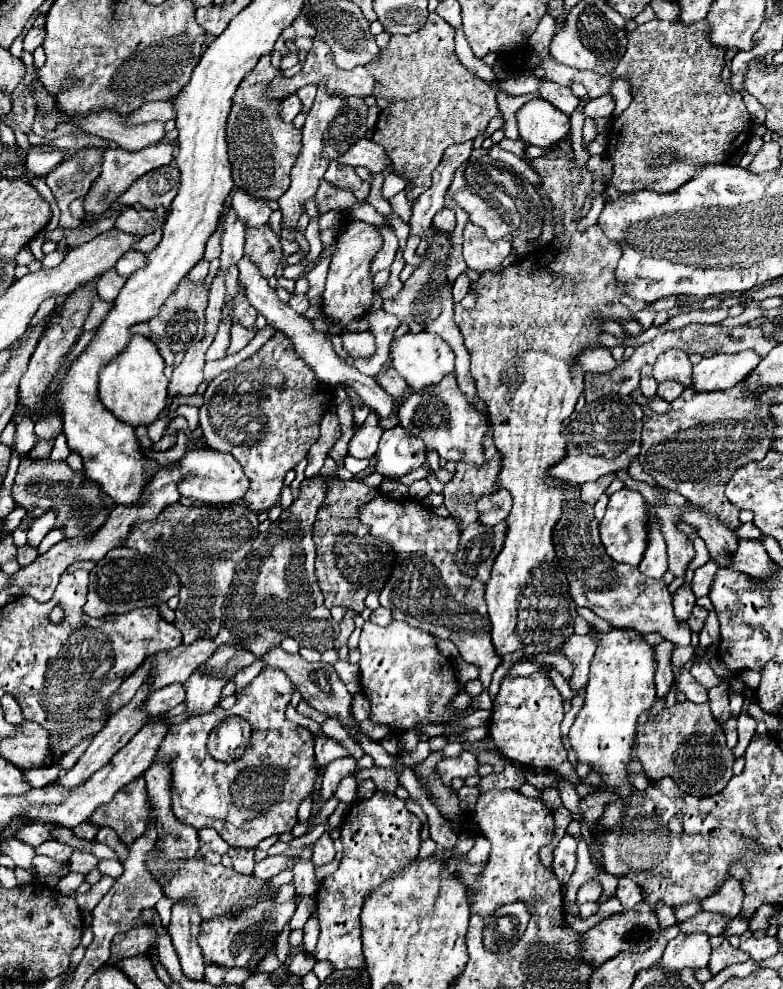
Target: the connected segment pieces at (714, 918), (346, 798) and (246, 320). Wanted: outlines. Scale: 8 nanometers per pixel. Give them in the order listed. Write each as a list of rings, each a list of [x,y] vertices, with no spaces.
[[[698,913],[690,919],[686,919],[682,925],[682,933],[708,933],[710,937],[714,935],[722,935],[726,931],[730,923],[730,917],[728,915],[722,915],[722,913]]]
[[[348,775],[348,777],[344,777],[344,779],[340,781],[340,785],[336,787],[334,797],[336,797],[338,801],[342,801],[342,803],[350,803],[350,801],[356,799],[356,787],[358,787],[358,783],[356,783],[354,775]]]
[[[238,283],[238,293],[230,303],[232,303],[232,323],[240,323],[242,327],[254,327],[254,321],[256,321],[258,313],[248,303],[242,283]]]

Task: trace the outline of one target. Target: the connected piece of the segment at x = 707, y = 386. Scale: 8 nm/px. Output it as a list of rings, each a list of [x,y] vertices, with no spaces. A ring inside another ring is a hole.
[[[742,351],[732,355],[712,355],[704,357],[692,369],[690,387],[698,393],[702,391],[724,391],[742,381],[748,373],[756,369],[760,355],[754,351]]]

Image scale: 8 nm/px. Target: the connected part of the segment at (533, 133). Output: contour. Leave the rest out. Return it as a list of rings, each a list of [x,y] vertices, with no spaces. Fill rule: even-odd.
[[[532,99],[516,111],[520,141],[536,147],[550,147],[570,131],[570,117],[544,99]]]

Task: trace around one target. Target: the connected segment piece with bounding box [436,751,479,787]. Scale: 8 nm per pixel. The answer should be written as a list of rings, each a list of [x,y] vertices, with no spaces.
[[[462,751],[458,757],[446,757],[444,761],[438,763],[436,771],[440,773],[442,781],[446,781],[446,785],[451,786],[454,778],[467,778],[478,775],[479,763],[474,753],[470,751]]]

